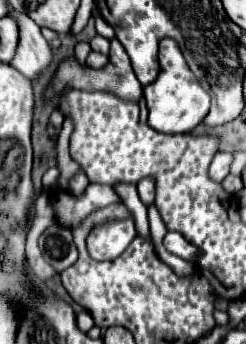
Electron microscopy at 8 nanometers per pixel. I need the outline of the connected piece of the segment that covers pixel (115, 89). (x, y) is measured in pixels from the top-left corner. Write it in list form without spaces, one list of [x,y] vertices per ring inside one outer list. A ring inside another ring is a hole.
[[[114,39],[110,51],[112,51],[110,61],[102,69],[92,69],[88,65],[82,65],[74,55],[66,57],[58,65],[56,73],[52,75],[52,81],[50,81],[50,85],[48,85],[46,93],[44,93],[44,99],[50,101],[56,93],[62,93],[66,87],[70,87],[70,89],[82,89],[82,91],[106,91],[106,93],[112,93],[112,95],[116,95],[116,97],[120,97],[124,101],[136,101],[138,103],[142,99],[142,85],[140,85],[140,81],[136,79],[136,75],[132,71],[132,65],[130,65],[130,59],[126,55],[126,49],[120,45],[120,41]]]

